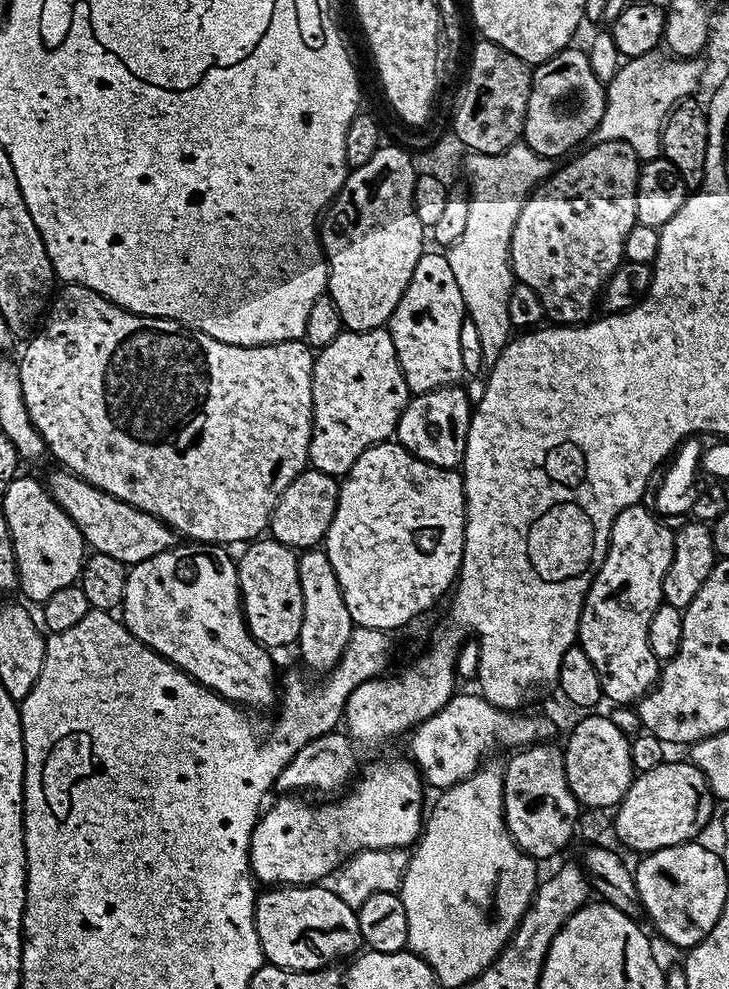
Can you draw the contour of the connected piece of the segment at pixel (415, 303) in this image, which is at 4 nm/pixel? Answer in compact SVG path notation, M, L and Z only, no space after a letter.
M426 250L414 266L411 280L388 323L399 368L411 395L451 387L463 377L460 328L466 317L465 299L445 253Z

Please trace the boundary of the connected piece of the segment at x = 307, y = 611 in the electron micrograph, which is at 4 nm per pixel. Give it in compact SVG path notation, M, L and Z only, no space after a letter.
M304 550L299 553L300 565L298 574L302 582L302 630L298 641L300 656L308 668L313 668L319 674L327 674L336 667L342 658L346 646L352 637L354 627L350 618L350 610L346 610L346 598L342 598L342 590L338 586L338 574L334 574L334 566L330 566L330 558L322 550Z

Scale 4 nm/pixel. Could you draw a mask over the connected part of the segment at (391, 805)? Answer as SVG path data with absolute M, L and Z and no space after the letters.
M408 758L376 760L365 770L364 777L362 776L363 772L343 795L333 799L336 800L333 804L324 804L321 808L307 804L304 801L307 799L296 794L281 795L279 797L281 800L276 800L273 804L271 801L263 809L260 819L256 821L250 838L248 867L252 869L253 877L261 885L264 883L264 886L320 884L327 881L324 879L328 875L329 879L345 861L355 856L357 852L386 850L387 848L407 849L415 845L426 823L426 804L424 808L426 785L415 764Z

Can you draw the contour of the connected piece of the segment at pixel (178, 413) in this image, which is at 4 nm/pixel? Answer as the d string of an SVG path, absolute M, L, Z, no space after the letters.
M64 284L55 293L50 312L53 312L53 316L48 321L45 319L39 331L24 344L29 343L25 346L24 353L18 356L18 363L22 378L20 399L23 411L27 412L36 432L44 439L45 449L60 463L57 465L98 486L98 490L138 510L154 514L189 541L233 546L232 544L243 545L257 539L263 533L260 531L269 527L272 510L286 486L290 486L290 482L294 482L297 474L305 471L309 463L308 447L312 441L313 349L309 348L304 340L283 340L277 344L258 346L218 342L218 338L210 338L210 334L180 324L176 320L163 320L157 316L139 316L127 312L102 294L81 284Z

